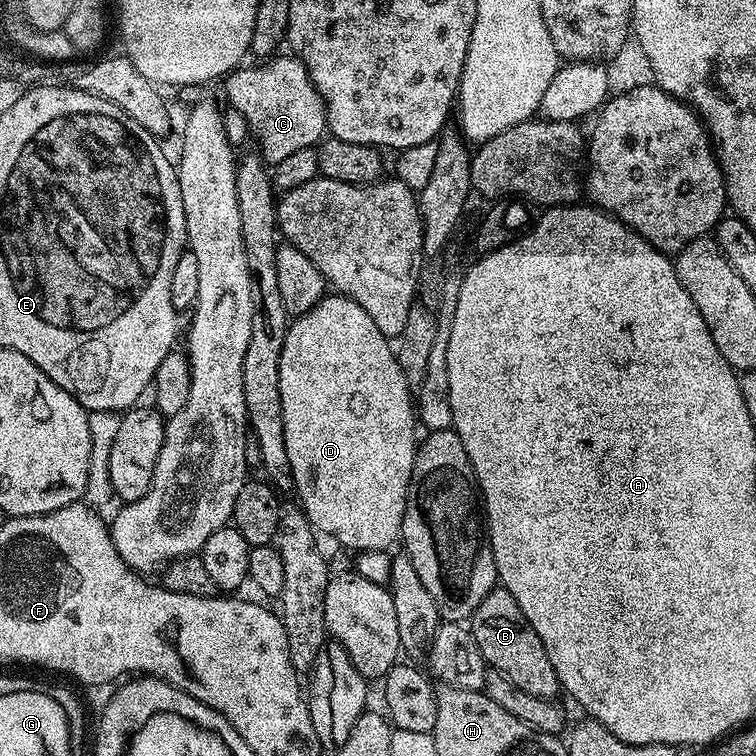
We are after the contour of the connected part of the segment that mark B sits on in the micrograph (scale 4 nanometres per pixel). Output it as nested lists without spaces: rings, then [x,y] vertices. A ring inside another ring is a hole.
[[[503,586],[493,588],[472,611],[470,631],[484,663],[510,678],[518,690],[526,690],[526,694],[534,694],[534,698],[547,700],[556,700],[561,695],[558,674],[554,674],[554,666],[550,666],[550,658],[546,658],[546,646],[542,646],[542,638],[538,638],[534,626],[530,626],[522,610],[518,610],[518,602],[514,602]]]

